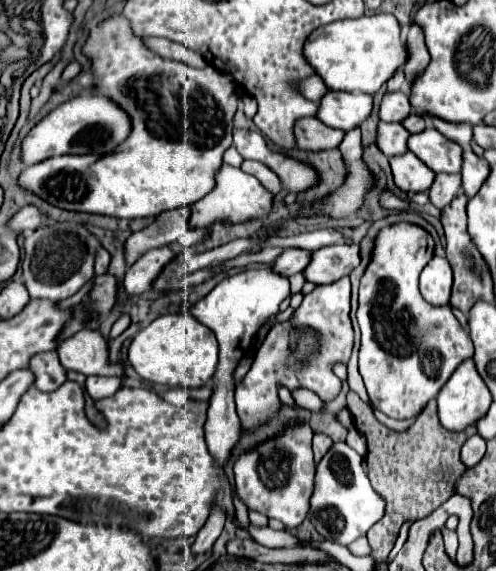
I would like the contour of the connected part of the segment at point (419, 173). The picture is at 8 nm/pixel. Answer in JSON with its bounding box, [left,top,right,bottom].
[389,152,435,194]

